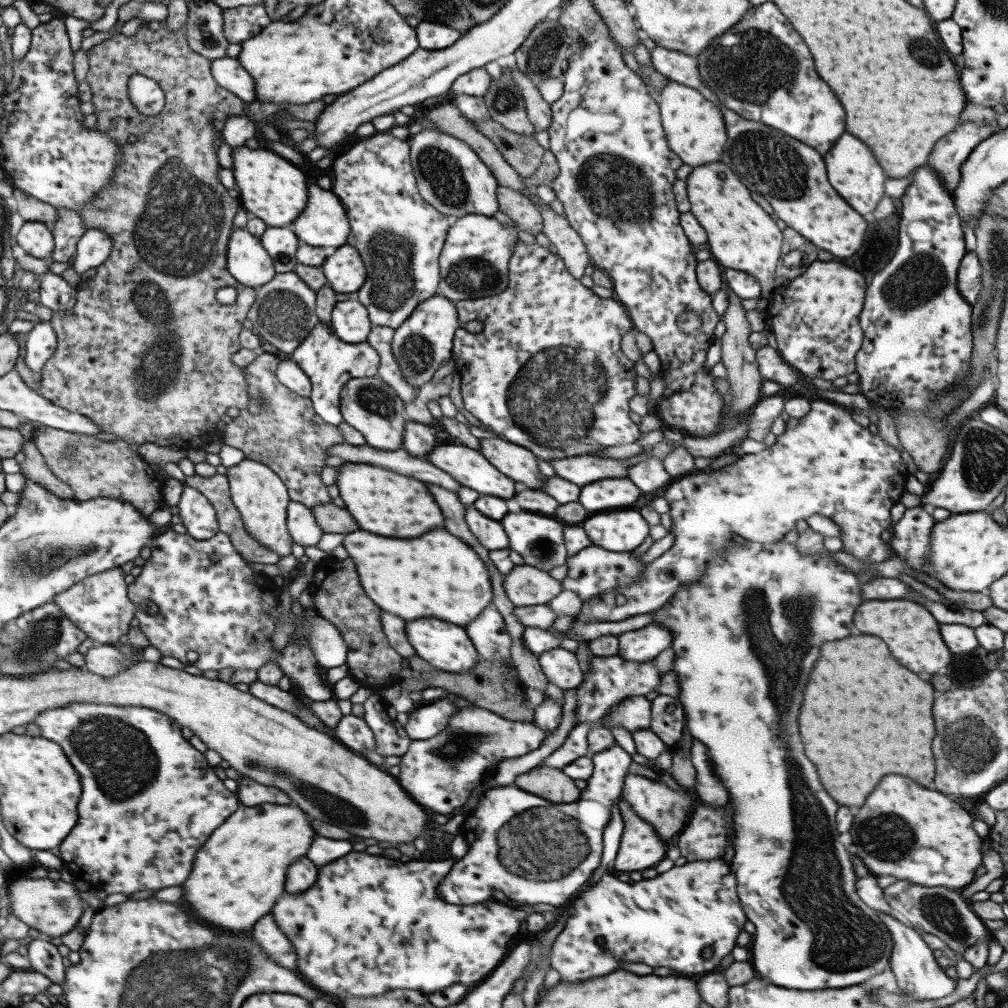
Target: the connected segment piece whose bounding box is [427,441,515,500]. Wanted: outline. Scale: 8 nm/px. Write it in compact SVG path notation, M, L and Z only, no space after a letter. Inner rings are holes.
M449 442L449 446L435 446L427 460L437 466L439 470L453 476L459 484L497 498L511 498L515 494L513 482L499 474L477 450L461 445L458 442Z

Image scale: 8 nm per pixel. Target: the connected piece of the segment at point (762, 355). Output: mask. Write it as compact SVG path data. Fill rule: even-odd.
M769 345L762 346L755 351L755 360L759 374L765 381L770 380L779 385L790 385L800 378L800 374L789 366L780 357L780 354Z

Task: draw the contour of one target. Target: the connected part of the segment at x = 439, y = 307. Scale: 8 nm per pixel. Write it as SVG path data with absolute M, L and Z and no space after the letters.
M433 295L419 302L411 314L394 329L390 349L407 384L418 391L424 382L430 381L433 372L441 366L441 362L452 356L453 333L457 327L454 302L443 295Z

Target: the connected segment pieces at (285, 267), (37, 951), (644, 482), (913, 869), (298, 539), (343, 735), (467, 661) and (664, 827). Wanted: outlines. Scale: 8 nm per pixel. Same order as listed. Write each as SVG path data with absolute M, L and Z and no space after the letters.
M289 226L267 227L258 239L265 252L271 257L276 273L293 270L298 263L295 253L299 240Z
M46 937L30 939L27 948L27 960L30 969L47 976L53 984L61 984L64 979L64 970L61 955L56 946L49 943Z
M658 458L653 460L647 460L647 462L641 462L641 464L635 464L635 466L629 466L627 468L627 478L641 490L641 492L651 492L655 488L661 488L665 486L671 475L665 472L662 461Z
M887 774L877 782L863 806L857 810L849 834L853 838L855 854L874 876L895 876L921 886L963 888L971 882L971 878L975 878L973 872L981 864L979 836L971 828L971 816L943 794L927 790L905 776Z
M289 500L286 506L286 524L292 542L302 547L315 546L323 534L311 510L293 500Z
M351 713L343 715L331 730L335 740L356 754L361 755L375 748L375 739L371 729L363 718L353 716Z
M419 618L419 620L406 621L404 631L416 656L436 669L450 673L462 673L478 661L477 651L462 626L447 624L435 618Z
M626 773L621 797L645 822L651 823L661 840L671 838L683 828L689 812L673 812L673 802L679 800L677 790L665 790L662 781L641 774Z

